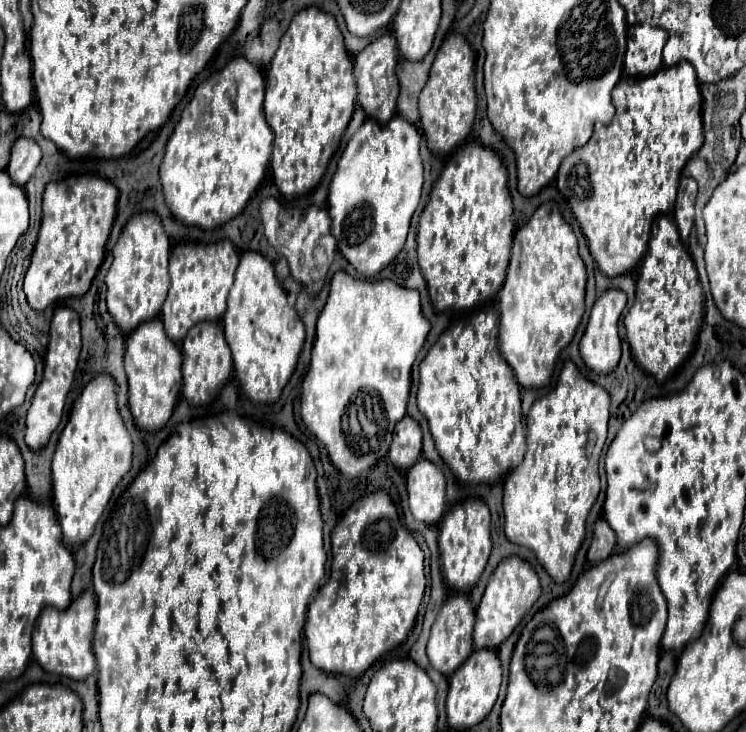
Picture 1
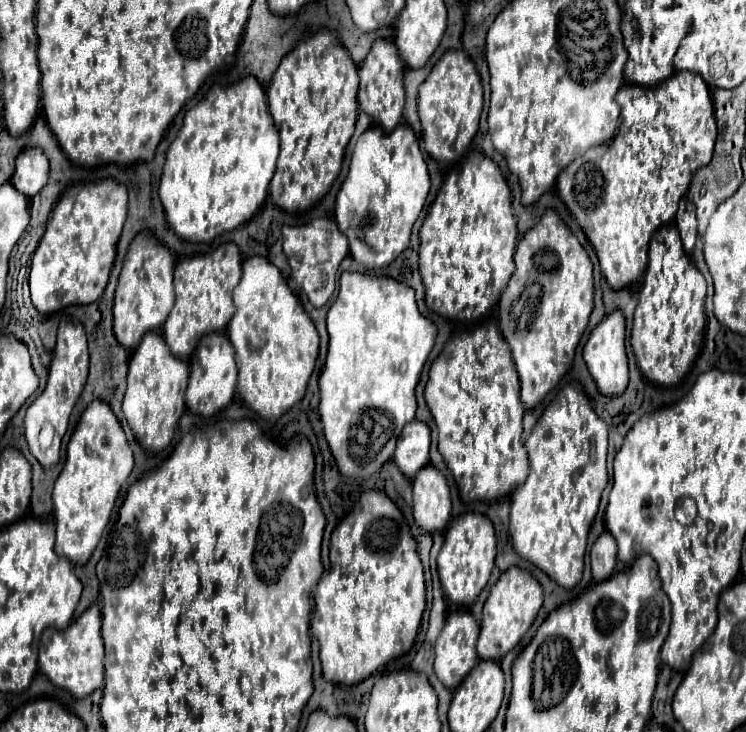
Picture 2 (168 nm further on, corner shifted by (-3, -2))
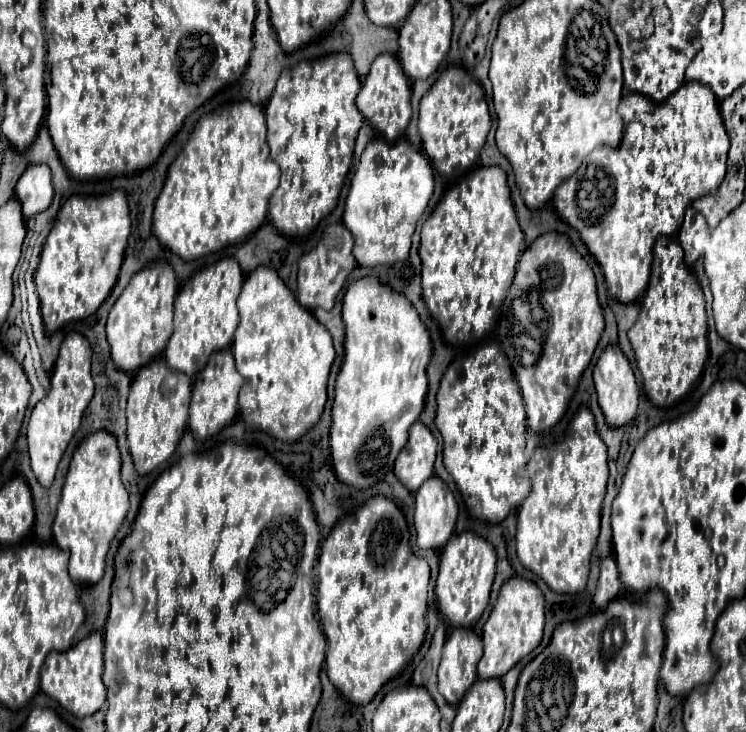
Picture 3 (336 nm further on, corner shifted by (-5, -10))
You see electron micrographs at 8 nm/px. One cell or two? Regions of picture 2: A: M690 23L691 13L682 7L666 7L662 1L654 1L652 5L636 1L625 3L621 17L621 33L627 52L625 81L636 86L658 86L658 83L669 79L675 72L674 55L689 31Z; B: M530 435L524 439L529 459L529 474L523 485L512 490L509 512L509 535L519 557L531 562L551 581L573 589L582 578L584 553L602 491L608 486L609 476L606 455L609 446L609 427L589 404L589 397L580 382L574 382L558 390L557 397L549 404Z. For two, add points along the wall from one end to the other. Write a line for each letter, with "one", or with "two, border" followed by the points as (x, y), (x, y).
A: one
B: one

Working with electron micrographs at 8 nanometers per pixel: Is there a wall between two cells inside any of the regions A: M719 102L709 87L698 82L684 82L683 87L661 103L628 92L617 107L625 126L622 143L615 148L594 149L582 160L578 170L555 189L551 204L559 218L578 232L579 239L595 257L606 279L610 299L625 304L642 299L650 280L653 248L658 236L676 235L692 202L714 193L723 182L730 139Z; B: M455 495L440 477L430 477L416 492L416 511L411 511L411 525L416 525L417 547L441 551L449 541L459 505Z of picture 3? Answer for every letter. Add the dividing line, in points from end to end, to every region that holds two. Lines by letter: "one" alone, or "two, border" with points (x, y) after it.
A: one
B: one

